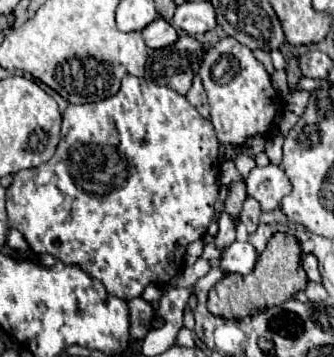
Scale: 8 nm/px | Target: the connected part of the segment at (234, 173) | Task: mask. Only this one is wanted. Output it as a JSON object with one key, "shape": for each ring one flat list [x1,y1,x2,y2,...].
{"shape":[[232,160,222,162,222,166,220,166,220,188,228,186,228,184,230,184,230,182,234,182,236,178,240,178,240,174,238,174,238,170,236,170,234,162,232,162]]}

